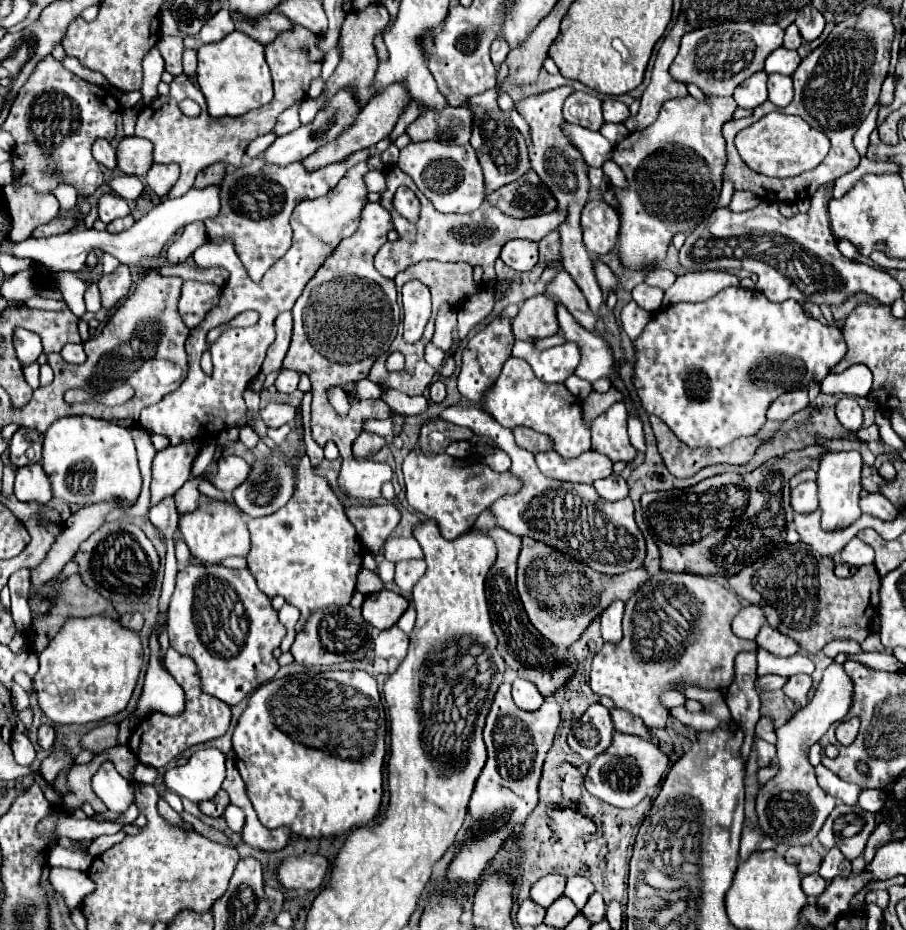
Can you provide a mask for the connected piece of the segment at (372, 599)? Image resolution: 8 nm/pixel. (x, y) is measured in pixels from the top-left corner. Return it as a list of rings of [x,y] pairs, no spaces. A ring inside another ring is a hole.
[[[376,591],[366,595],[362,603],[362,617],[376,629],[390,629],[396,625],[400,615],[406,611],[408,599],[402,595],[396,595],[392,591]]]

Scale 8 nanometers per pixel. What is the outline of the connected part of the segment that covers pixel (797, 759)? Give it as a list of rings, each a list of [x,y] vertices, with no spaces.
[[[832,663],[822,677],[822,683],[818,685],[812,701],[808,701],[806,707],[802,707],[786,725],[776,729],[778,743],[778,773],[760,787],[756,795],[756,815],[758,825],[776,843],[786,845],[810,845],[810,841],[818,835],[822,829],[826,817],[834,809],[836,801],[830,797],[818,783],[814,775],[814,767],[808,761],[810,747],[820,741],[820,737],[828,731],[828,727],[834,721],[842,721],[850,709],[852,703],[852,681],[844,673],[842,665]]]

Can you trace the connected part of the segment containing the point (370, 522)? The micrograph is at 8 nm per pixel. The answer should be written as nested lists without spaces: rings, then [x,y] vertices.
[[[392,503],[384,505],[352,505],[346,509],[348,519],[356,527],[360,540],[366,549],[378,553],[386,537],[394,531],[400,521],[400,511]]]

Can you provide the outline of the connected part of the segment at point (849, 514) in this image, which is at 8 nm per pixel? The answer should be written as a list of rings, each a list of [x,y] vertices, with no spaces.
[[[828,451],[820,455],[820,469],[816,477],[818,485],[818,509],[822,511],[822,529],[840,531],[856,523],[862,515],[860,511],[860,491],[862,491],[862,455],[858,451]]]

